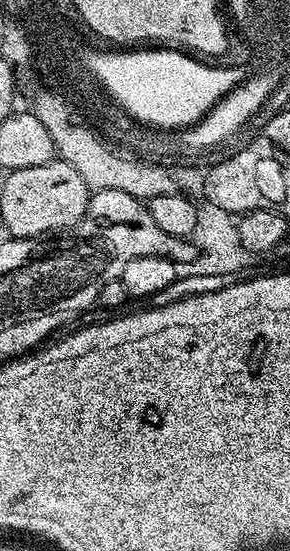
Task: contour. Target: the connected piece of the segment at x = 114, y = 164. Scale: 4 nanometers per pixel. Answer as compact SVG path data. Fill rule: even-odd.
M35 94L32 101L32 114L40 121L40 125L44 125L48 137L52 137L57 158L72 165L72 169L76 169L76 173L84 177L84 185L88 185L91 192L120 189L120 193L128 193L132 197L146 201L152 195L163 195L175 190L174 179L167 168L131 157L126 153L119 153L106 146L98 147L98 143L94 143L94 139L89 139L86 131L74 131L74 127L70 127L70 115L59 111L58 103L52 97Z

